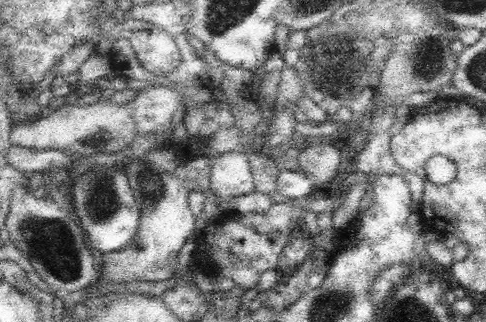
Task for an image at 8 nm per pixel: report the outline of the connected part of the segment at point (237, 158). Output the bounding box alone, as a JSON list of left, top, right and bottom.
[210,151,254,201]

